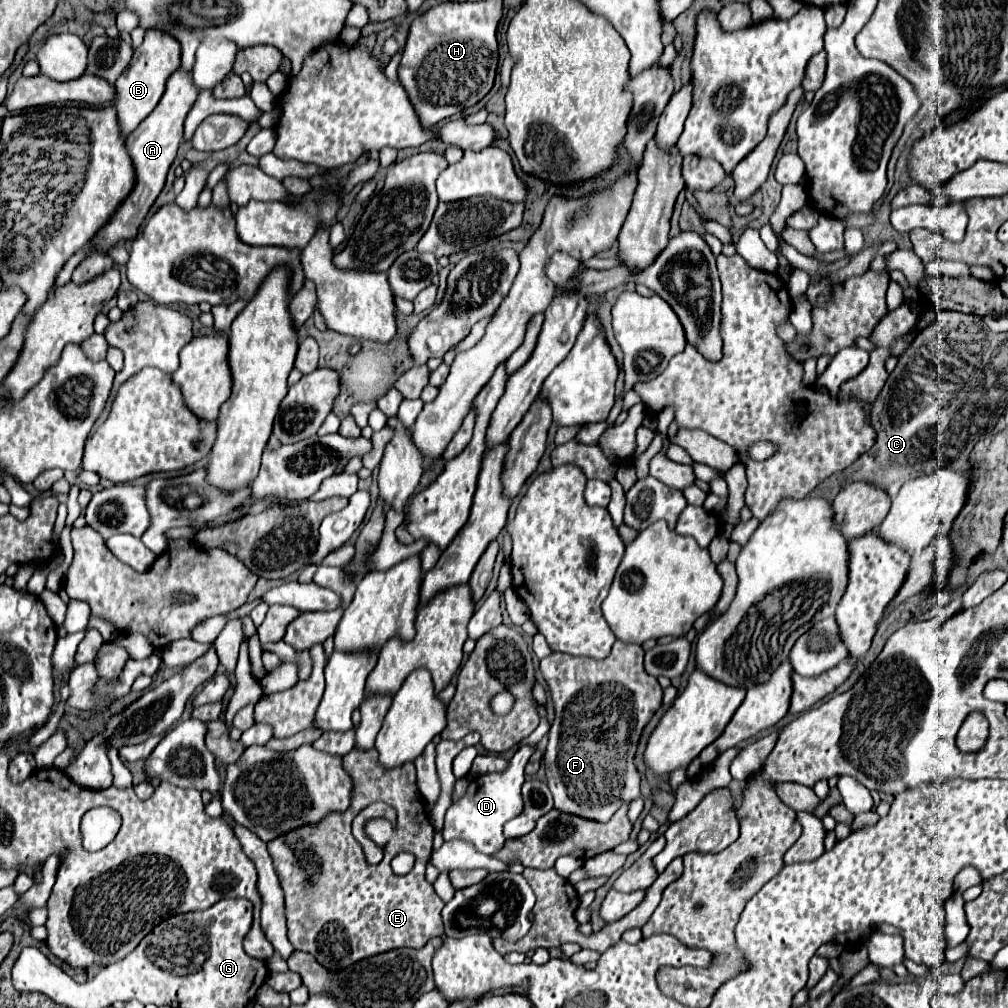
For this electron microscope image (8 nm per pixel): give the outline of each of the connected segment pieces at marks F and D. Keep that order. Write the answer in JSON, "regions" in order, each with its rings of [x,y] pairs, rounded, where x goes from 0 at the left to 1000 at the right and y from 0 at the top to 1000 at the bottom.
{"regions":[[[[611,636],[599,656],[548,648],[536,656],[550,697],[550,717],[540,747],[550,801],[589,814],[603,814],[617,797],[635,791],[629,745],[639,719],[657,699],[657,682],[639,668],[639,644]]],[[[518,739],[512,745],[512,749],[506,753],[506,761],[500,767],[484,767],[470,773],[462,789],[444,803],[442,816],[440,816],[440,832],[444,832],[442,826],[446,824],[448,830],[468,836],[480,848],[494,846],[500,840],[500,830],[498,830],[500,816],[516,809],[518,805],[520,797],[518,797],[516,781],[520,777],[520,761],[530,745],[532,745],[532,739]]]]}

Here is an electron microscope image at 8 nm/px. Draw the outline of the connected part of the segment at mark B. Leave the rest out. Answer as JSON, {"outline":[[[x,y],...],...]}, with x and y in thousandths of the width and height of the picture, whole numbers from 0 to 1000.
{"outline":[[[147,29],[143,35],[143,43],[133,49],[127,68],[113,82],[113,86],[115,86],[113,104],[117,110],[117,124],[119,124],[121,136],[129,134],[139,124],[139,120],[143,120],[153,110],[153,106],[157,104],[157,100],[163,92],[163,84],[165,84],[167,76],[177,66],[179,66],[179,45],[175,43],[175,39],[171,39],[167,33]]]}

